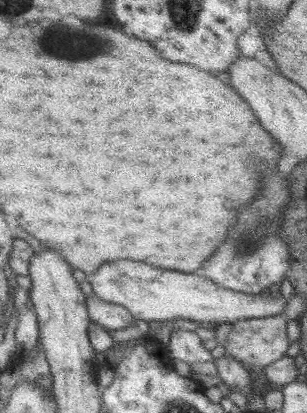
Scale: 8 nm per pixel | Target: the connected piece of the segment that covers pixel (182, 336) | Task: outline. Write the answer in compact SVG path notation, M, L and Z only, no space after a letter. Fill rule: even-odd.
M184 329L171 332L171 338L166 345L171 359L180 359L190 364L210 362L212 353L202 346L202 340L195 331Z

